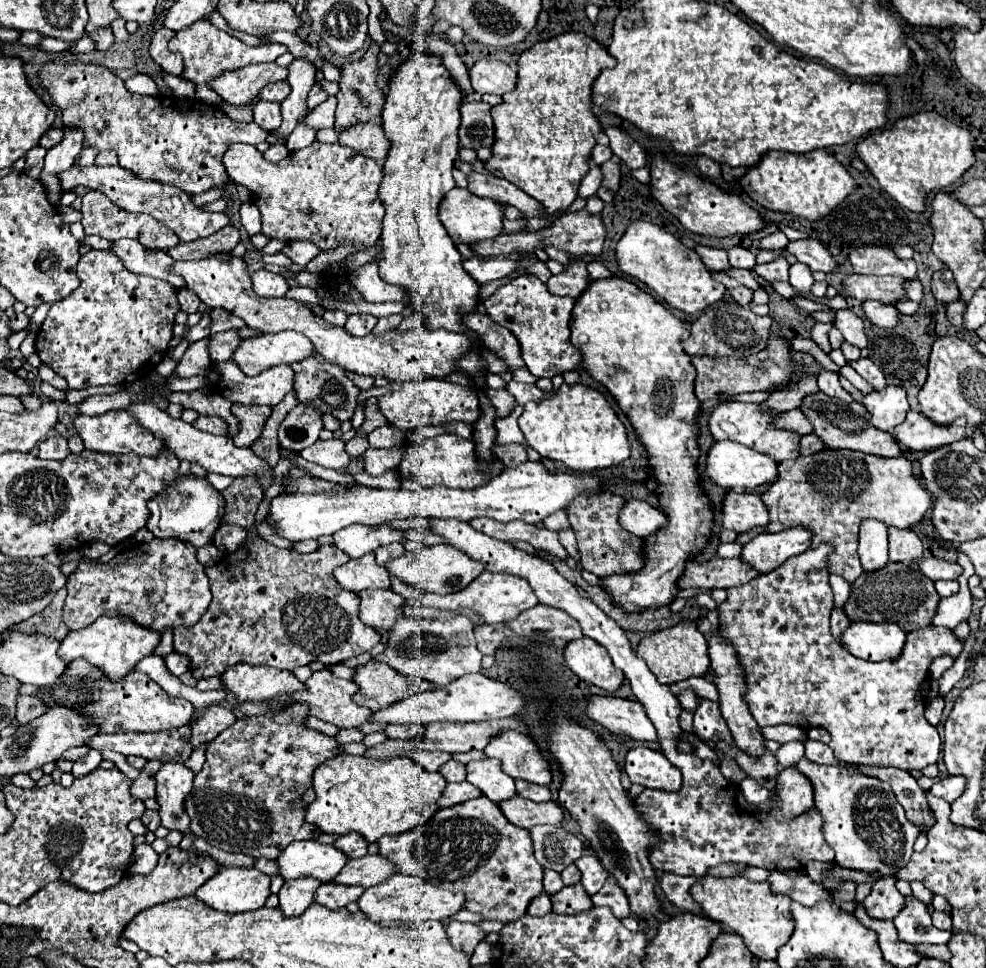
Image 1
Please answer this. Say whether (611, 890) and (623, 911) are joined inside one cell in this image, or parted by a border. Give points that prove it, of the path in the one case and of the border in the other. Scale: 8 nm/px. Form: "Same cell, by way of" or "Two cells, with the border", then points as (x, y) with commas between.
Same cell, by way of (623, 902)

